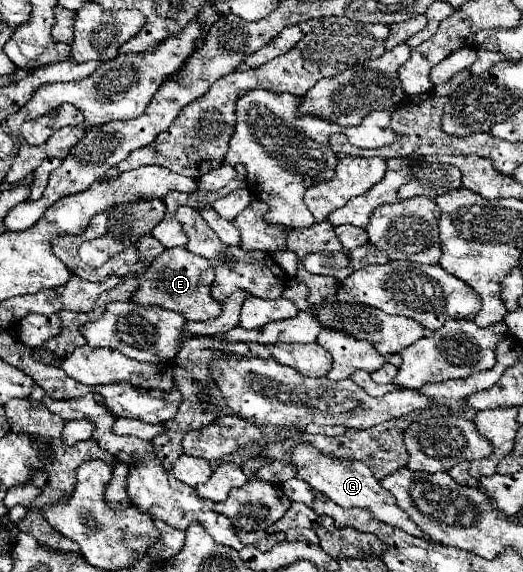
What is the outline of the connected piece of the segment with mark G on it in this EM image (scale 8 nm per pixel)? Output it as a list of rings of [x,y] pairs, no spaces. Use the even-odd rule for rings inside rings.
[[[301,444],[297,446],[297,450],[293,452],[293,464],[297,466],[297,472],[299,472],[299,478],[309,482],[317,492],[325,494],[327,498],[331,498],[335,504],[339,504],[341,508],[367,508],[371,512],[371,516],[379,522],[385,522],[385,524],[391,524],[395,528],[401,528],[403,532],[407,534],[413,534],[413,536],[419,536],[419,538],[425,538],[429,542],[437,542],[429,536],[425,536],[421,532],[421,528],[411,522],[411,518],[399,510],[399,506],[395,504],[395,498],[389,490],[385,490],[373,476],[373,472],[369,470],[369,466],[365,466],[363,462],[347,462],[347,460],[333,460],[333,458],[327,458],[327,456],[321,456],[313,446],[309,444]]]

